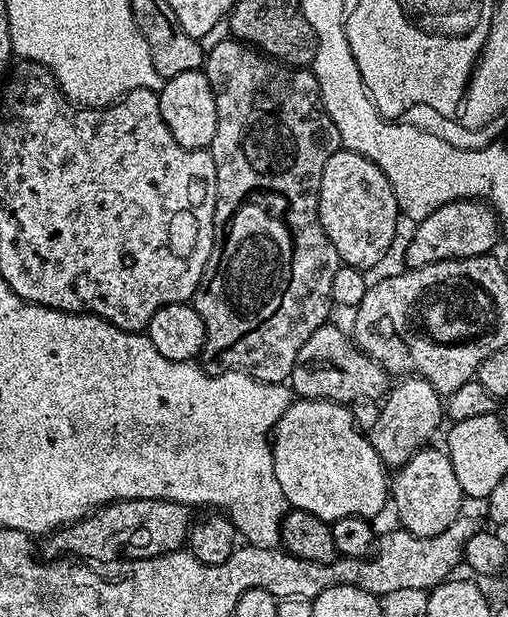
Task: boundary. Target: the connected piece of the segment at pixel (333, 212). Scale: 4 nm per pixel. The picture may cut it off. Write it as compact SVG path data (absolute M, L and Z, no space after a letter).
M342 148L323 164L319 220L323 232L327 232L327 240L335 244L335 252L339 252L344 265L366 272L379 265L397 238L397 218L395 192L385 173L374 162Z

